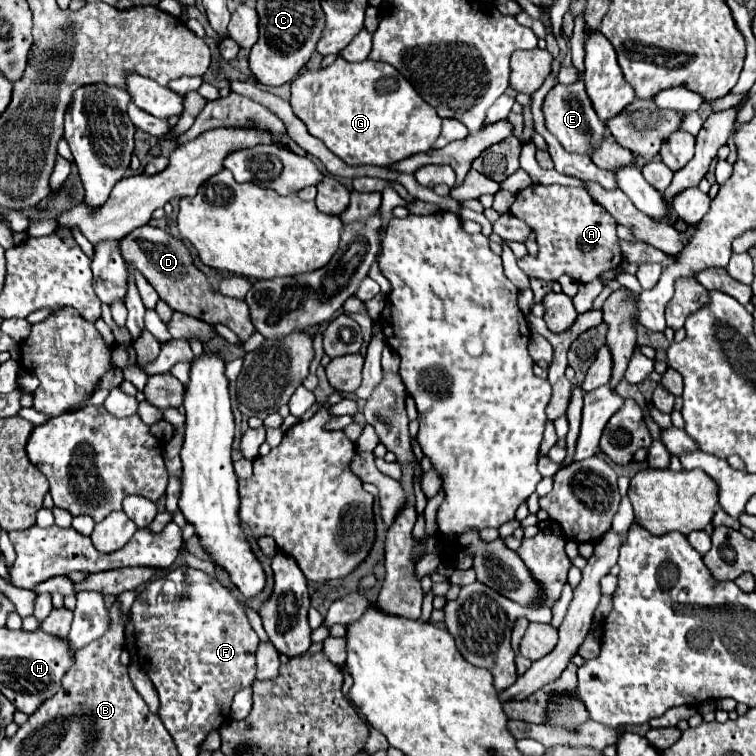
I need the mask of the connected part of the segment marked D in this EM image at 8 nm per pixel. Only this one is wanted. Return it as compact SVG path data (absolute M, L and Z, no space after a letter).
M135 229L133 233L125 235L119 241L119 249L121 249L123 259L127 263L135 265L135 269L155 287L159 297L171 309L189 313L211 325L223 323L239 337L241 343L245 343L255 333L255 327L249 319L247 303L239 301L239 299L229 299L229 297L221 295L219 291L211 289L207 277L193 265L191 253L183 245L181 239L175 239L173 235L169 235L161 229Z

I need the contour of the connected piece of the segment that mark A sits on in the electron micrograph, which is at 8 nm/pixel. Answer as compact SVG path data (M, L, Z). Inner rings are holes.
M529 185L519 191L515 203L509 209L515 217L525 221L539 243L537 255L525 255L517 259L519 269L527 277L551 283L561 275L569 275L577 283L589 283L601 273L611 271L623 263L619 249L619 237L615 233L617 221L597 205L585 189L563 185Z

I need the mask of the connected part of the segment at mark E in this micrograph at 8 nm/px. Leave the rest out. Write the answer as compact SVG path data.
M577 81L573 85L561 85L557 83L545 97L545 105L543 105L543 113L545 113L545 125L549 129L549 133L553 137L557 137L557 141L561 145L565 145L565 149L569 153L581 153L581 155L591 155L597 145L601 145L605 141L605 123L597 117L583 81Z

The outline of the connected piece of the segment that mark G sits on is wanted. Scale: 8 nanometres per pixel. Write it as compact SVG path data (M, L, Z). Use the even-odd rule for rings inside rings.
M337 57L329 67L307 71L293 81L293 93L289 99L295 115L307 125L309 133L325 143L329 151L341 157L347 165L377 165L387 167L409 155L429 151L441 133L441 117L413 89L413 85L387 63L365 59L361 63L347 63Z

